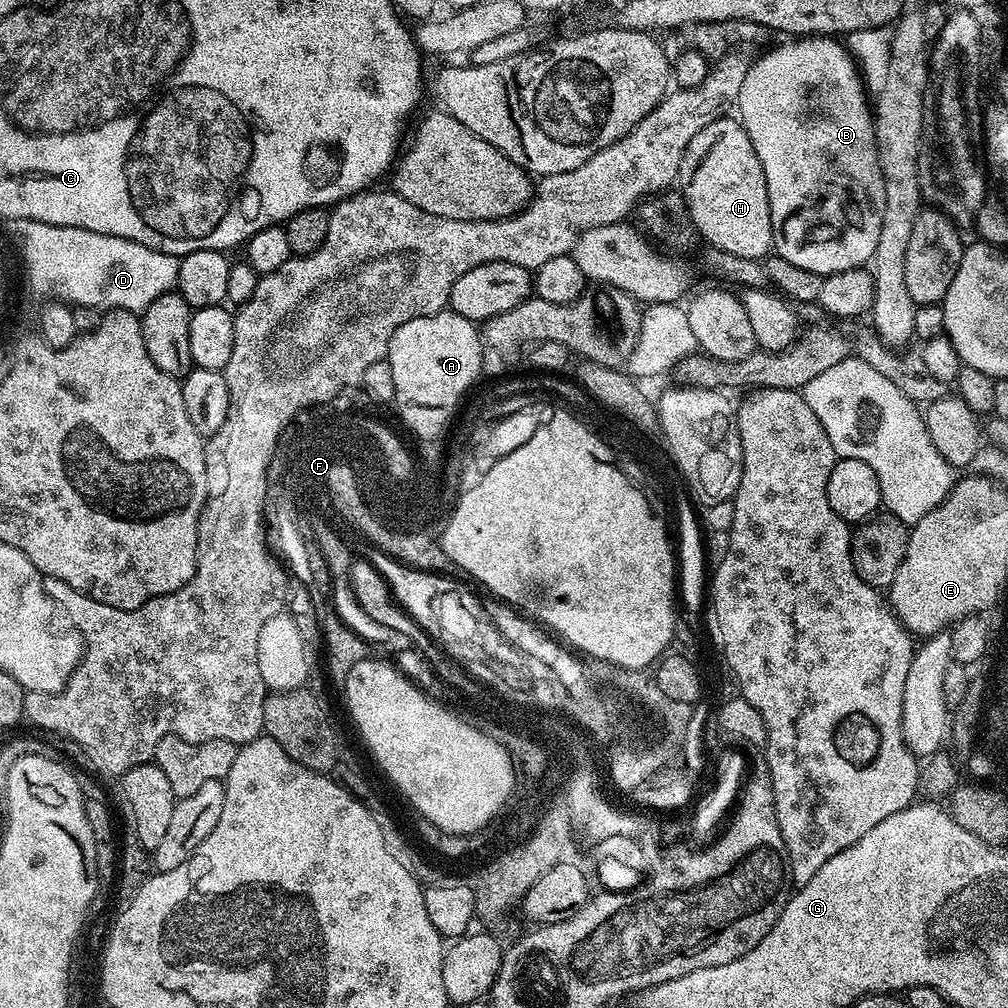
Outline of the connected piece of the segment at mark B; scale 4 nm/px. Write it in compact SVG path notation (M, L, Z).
M808 34L803 38L792 38L787 42L789 44L780 44L777 48L769 50L765 56L760 56L756 61L751 61L748 64L748 73L742 78L742 86L739 94L736 95L736 103L734 105L735 111L738 113L738 119L742 127L746 130L746 134L750 138L750 143L754 146L754 154L758 154L758 158L762 162L762 174L766 174L766 194L768 195L768 202L770 204L770 222L772 223L772 247L775 255L786 258L786 262L794 262L794 266L802 266L802 270L810 270L814 274L826 277L835 272L842 270L850 270L851 268L863 268L871 261L874 250L878 246L878 230L882 230L882 218L880 217L880 209L882 207L882 197L884 195L884 176L880 172L880 159L876 153L876 125L873 124L874 112L870 107L869 101L866 99L866 88L862 83L861 74L858 71L857 65L854 63L853 57L850 55L849 49L843 43L841 45L839 39L833 38L828 34Z

